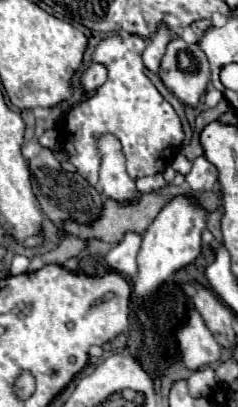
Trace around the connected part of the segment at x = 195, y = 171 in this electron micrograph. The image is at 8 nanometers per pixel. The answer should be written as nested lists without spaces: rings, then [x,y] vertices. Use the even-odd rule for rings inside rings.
[[[201,156],[193,162],[193,168],[185,176],[185,182],[191,186],[193,192],[213,190],[217,186],[217,168],[213,168],[213,164],[205,156]]]

